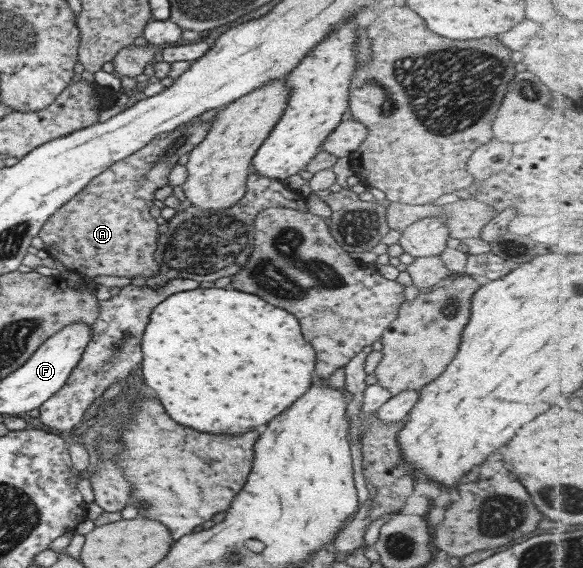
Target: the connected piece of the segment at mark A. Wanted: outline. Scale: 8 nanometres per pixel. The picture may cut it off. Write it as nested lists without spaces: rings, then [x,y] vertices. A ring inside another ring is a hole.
[[[211,120],[197,123],[186,122],[186,125],[166,132],[166,137],[150,140],[138,151],[112,163],[103,173],[92,178],[73,198],[70,198],[43,222],[37,233],[42,240],[43,250],[49,257],[60,261],[65,269],[87,277],[108,275],[108,277],[142,277],[144,280],[154,277],[158,273],[158,264],[154,261],[154,249],[156,249],[159,234],[158,224],[148,214],[148,208],[154,199],[154,191],[164,187],[166,177],[176,165],[178,157],[188,153],[204,139],[210,123]]]

